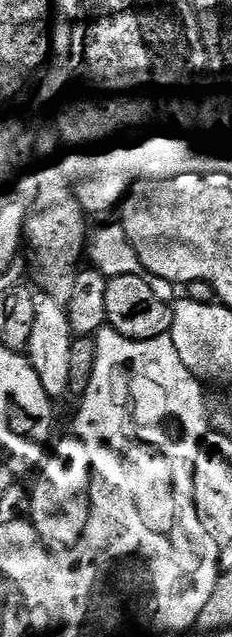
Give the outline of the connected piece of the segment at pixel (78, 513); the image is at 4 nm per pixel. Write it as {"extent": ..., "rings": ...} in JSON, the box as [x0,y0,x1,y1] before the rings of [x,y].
{"extent":[29,438,92,550],"rings":[[[77,438],[69,439],[52,448],[37,473],[34,492],[29,493],[29,519],[43,541],[58,550],[69,550],[81,541],[90,517],[92,462],[88,462],[88,446]]]}

